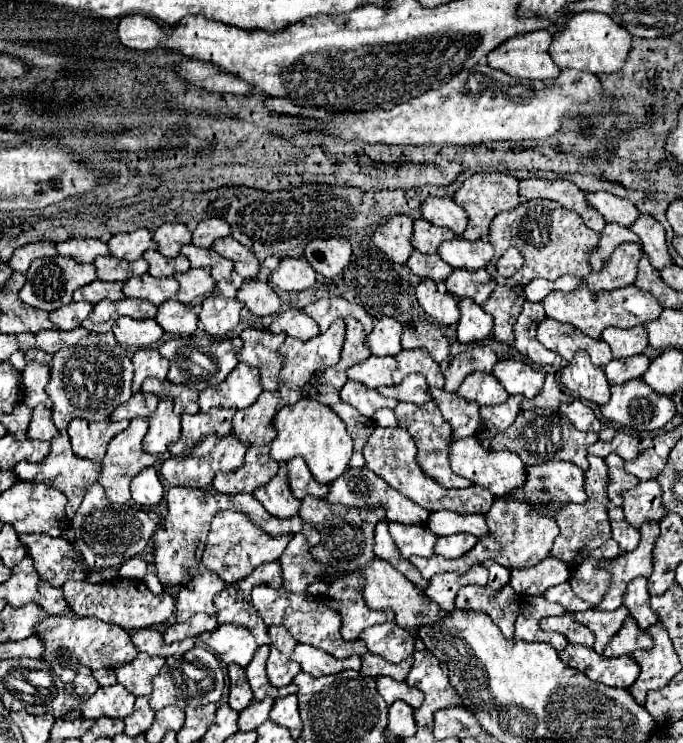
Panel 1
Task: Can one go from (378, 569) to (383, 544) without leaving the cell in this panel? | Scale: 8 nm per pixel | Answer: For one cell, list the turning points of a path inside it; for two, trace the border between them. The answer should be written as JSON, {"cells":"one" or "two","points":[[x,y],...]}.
{"cells":"two","points":[[375,556],[379,556],[382,560],[389,562],[396,570],[404,574],[410,582],[413,582],[413,585],[425,591]]}

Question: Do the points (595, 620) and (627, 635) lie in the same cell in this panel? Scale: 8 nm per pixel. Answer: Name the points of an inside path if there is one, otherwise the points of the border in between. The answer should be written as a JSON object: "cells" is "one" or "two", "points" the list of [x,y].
{"cells":"two","points":[[602,654],[612,636],[620,630],[624,620],[630,615]]}

